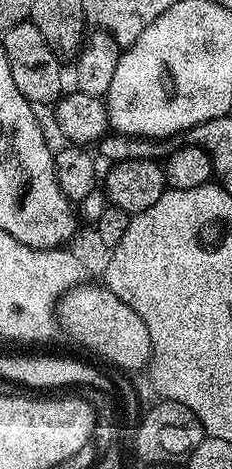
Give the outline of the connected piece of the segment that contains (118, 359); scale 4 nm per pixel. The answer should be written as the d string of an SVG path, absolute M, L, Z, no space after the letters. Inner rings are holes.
M79 286L72 301L66 301L66 325L70 325L73 333L78 333L80 345L86 351L103 357L115 370L145 370L151 359L150 336L148 327L144 327L144 319L124 303L124 299L116 299L112 291L105 287Z

